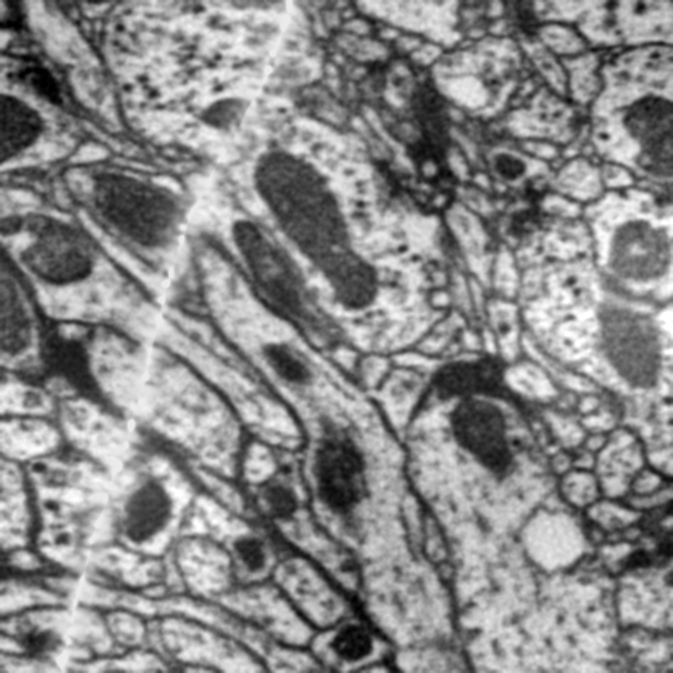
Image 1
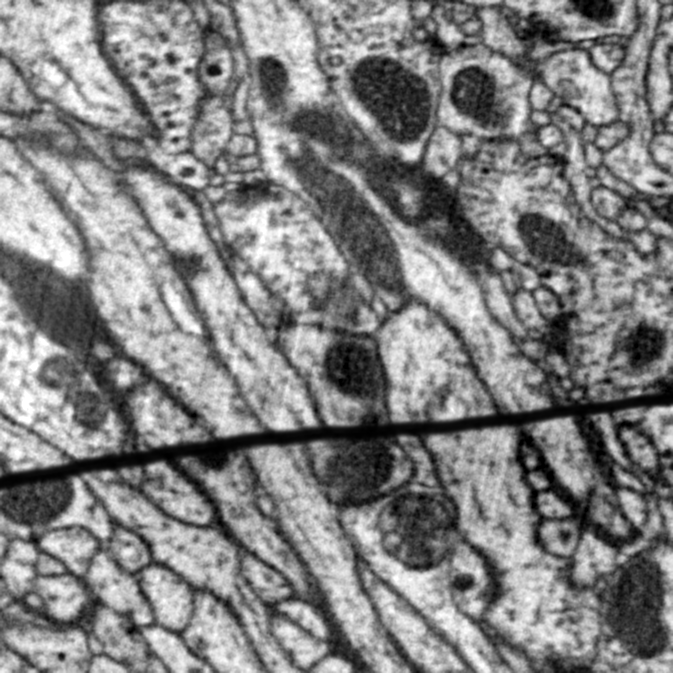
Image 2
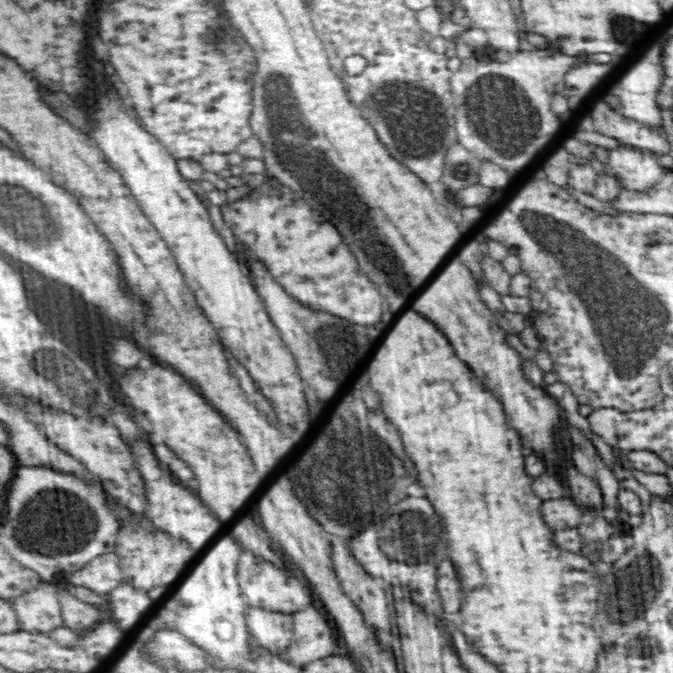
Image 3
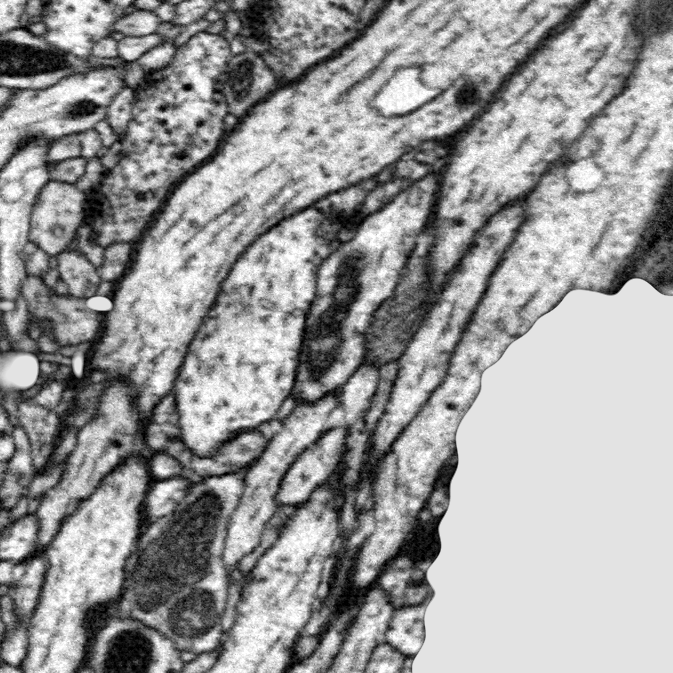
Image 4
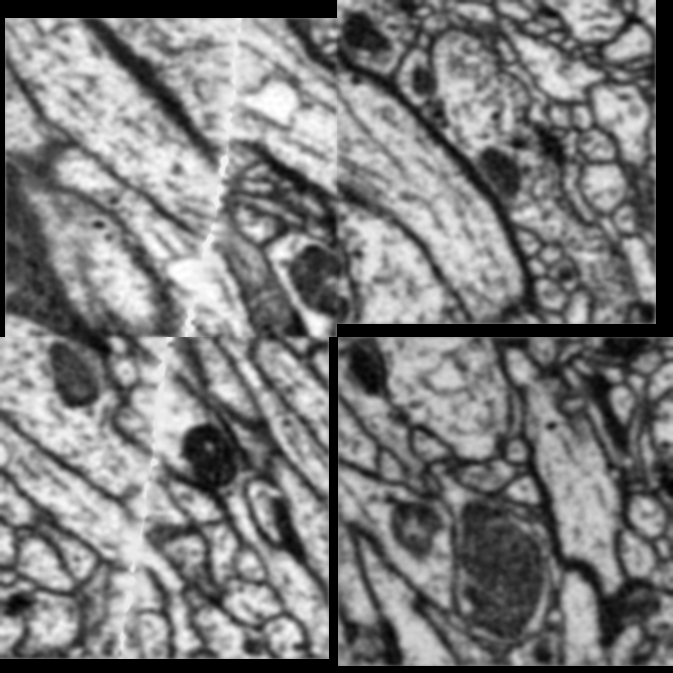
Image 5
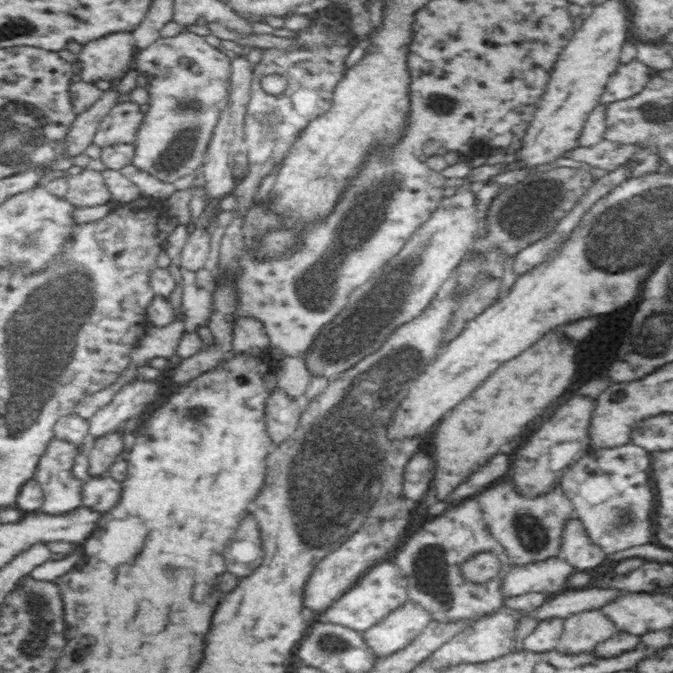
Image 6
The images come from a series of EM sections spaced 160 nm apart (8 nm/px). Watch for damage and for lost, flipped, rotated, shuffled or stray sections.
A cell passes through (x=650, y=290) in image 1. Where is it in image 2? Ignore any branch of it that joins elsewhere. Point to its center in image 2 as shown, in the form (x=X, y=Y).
(x=631, y=160)

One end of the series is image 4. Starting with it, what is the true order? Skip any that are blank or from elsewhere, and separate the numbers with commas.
4, 5, 2, 3, 6, 1

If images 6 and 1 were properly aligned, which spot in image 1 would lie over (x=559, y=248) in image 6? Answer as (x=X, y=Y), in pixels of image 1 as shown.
(x=111, y=254)

